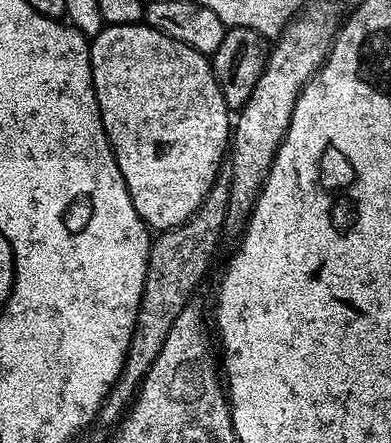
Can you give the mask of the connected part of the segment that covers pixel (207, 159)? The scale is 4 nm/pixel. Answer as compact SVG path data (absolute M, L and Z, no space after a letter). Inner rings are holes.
M147 24L105 25L100 33L91 39L90 45L92 48L92 83L100 105L102 124L106 128L108 143L112 145L116 163L122 172L122 180L126 180L130 200L145 226L156 232L174 229L188 221L203 204L203 198L210 192L216 174L219 172L220 163L225 161L226 151L230 146L230 118L228 122L230 111L222 96L220 86L216 83L216 73L212 71L209 55L198 52Z

